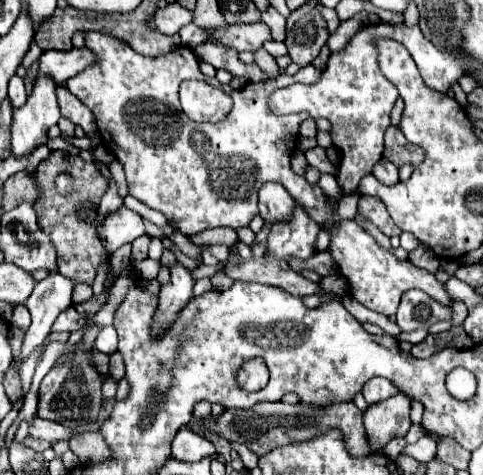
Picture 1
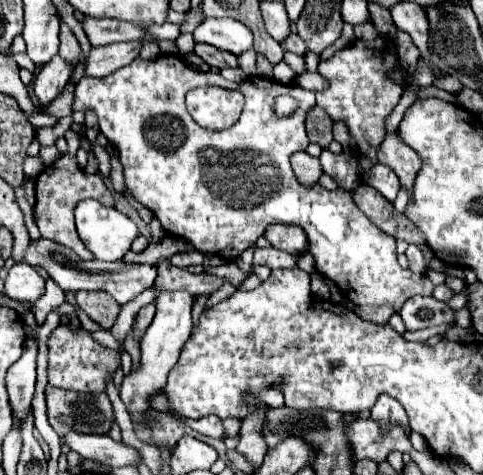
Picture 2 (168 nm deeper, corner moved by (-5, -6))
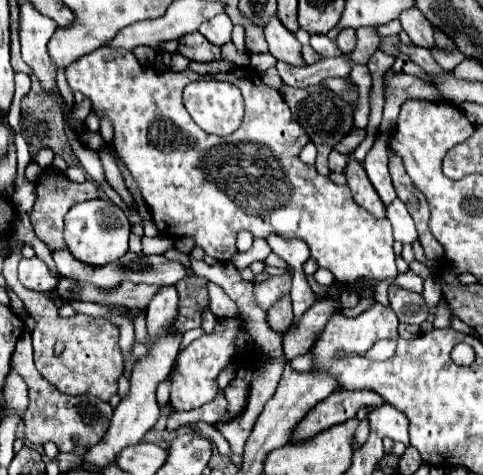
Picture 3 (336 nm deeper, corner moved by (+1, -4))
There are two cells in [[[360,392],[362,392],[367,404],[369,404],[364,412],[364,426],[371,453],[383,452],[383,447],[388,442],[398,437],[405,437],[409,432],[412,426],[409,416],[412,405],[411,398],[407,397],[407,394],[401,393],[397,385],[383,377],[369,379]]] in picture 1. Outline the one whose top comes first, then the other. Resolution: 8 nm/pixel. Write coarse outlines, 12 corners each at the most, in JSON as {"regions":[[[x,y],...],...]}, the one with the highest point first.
{"regions":[[[387,378],[365,382],[362,392],[371,405],[395,396],[400,390]],[[398,392],[371,404],[364,426],[371,453],[405,437],[411,398]]]}

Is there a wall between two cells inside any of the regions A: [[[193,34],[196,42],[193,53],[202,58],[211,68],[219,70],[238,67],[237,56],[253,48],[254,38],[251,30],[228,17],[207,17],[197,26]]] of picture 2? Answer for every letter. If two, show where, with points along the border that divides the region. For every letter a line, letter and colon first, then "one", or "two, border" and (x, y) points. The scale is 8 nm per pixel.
A: two, border (196, 43), (208, 43), (225, 51), (230, 51), (236, 56)

